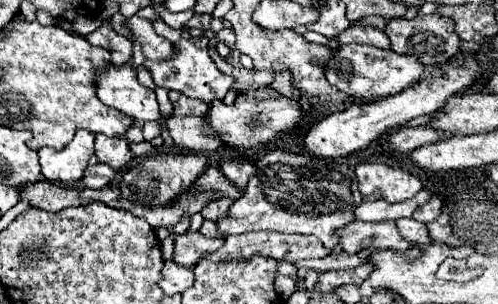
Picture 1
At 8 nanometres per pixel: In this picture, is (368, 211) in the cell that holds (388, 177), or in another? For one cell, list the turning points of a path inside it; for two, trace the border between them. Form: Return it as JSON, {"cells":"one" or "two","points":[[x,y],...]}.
{"cells":"two","points":[[380,198],[384,199],[387,203],[402,203],[415,197],[425,187]]}

